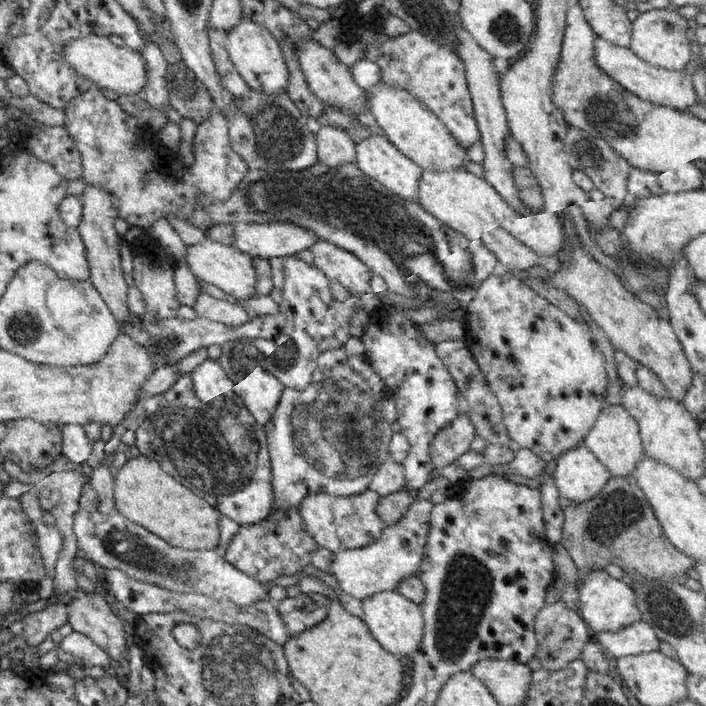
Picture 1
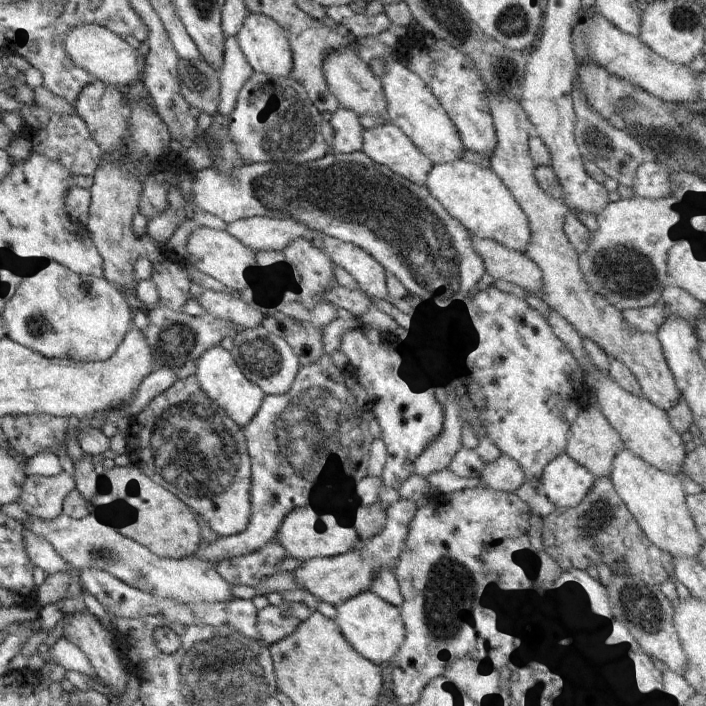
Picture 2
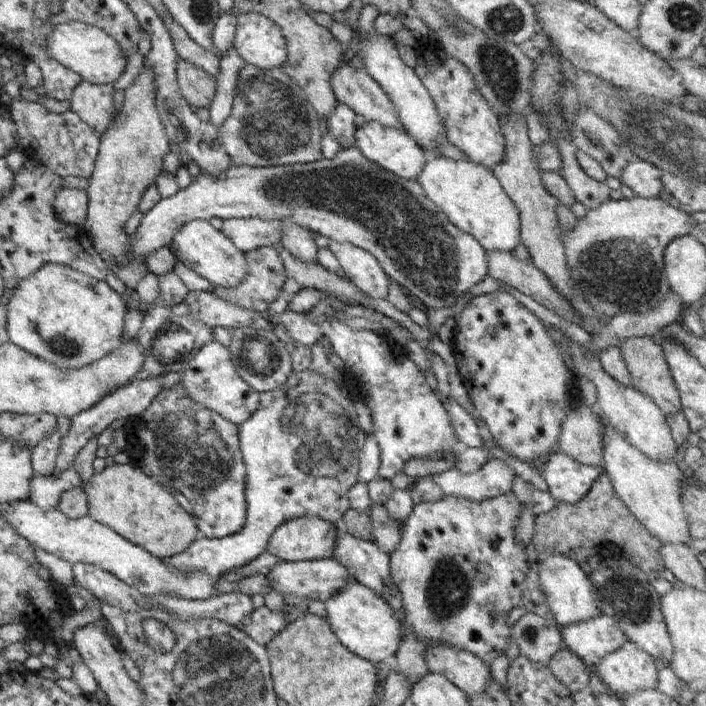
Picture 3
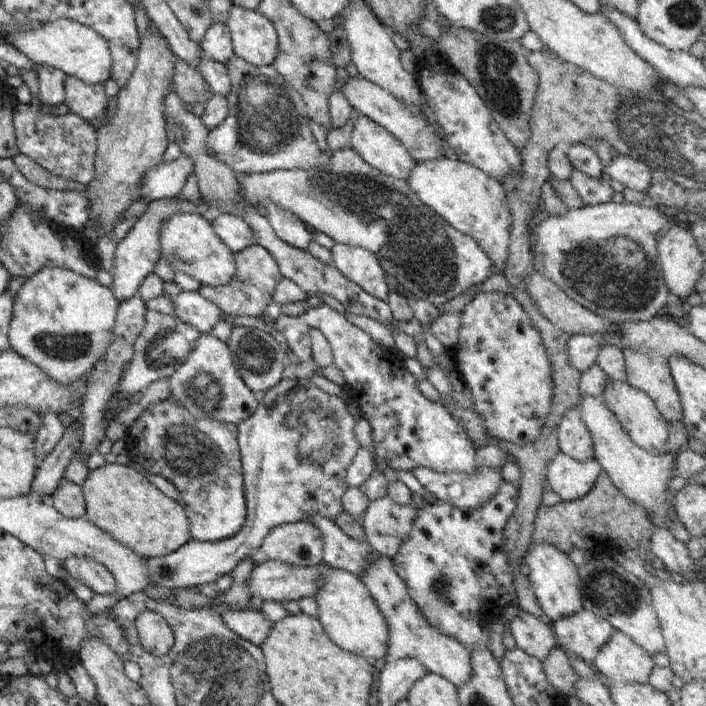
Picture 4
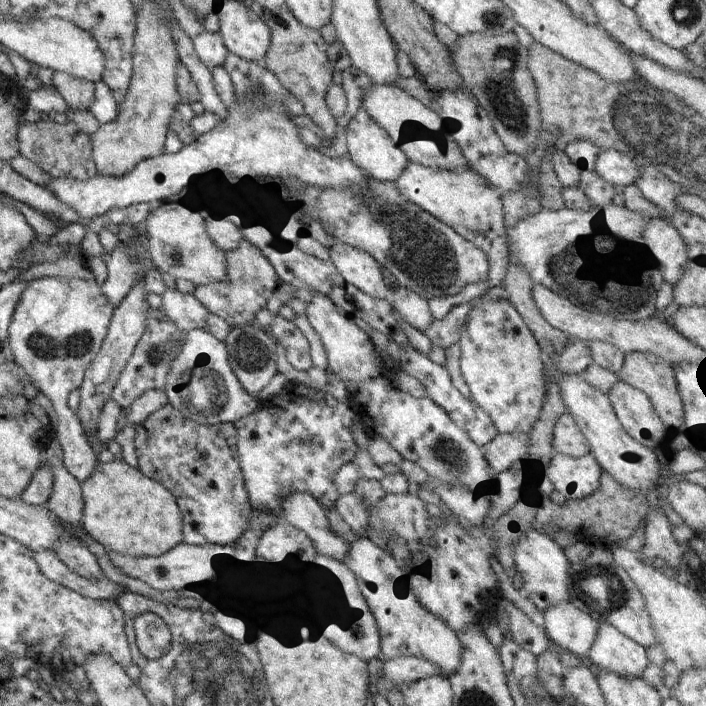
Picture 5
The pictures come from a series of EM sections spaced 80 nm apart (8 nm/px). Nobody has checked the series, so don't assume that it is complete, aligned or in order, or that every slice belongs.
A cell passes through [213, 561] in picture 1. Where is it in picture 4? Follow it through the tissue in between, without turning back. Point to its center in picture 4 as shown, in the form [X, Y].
[34, 522]

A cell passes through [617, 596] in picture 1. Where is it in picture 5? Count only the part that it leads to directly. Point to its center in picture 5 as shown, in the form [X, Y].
[546, 570]

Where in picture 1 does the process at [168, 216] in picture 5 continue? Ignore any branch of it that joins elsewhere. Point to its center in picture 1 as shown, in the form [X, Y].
[226, 266]

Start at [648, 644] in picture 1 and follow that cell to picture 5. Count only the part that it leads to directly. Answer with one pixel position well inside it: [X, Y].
[568, 629]

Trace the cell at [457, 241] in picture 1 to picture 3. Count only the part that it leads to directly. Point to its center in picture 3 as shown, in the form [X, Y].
[522, 277]

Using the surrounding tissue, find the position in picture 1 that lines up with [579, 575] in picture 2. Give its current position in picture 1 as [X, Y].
[593, 568]

